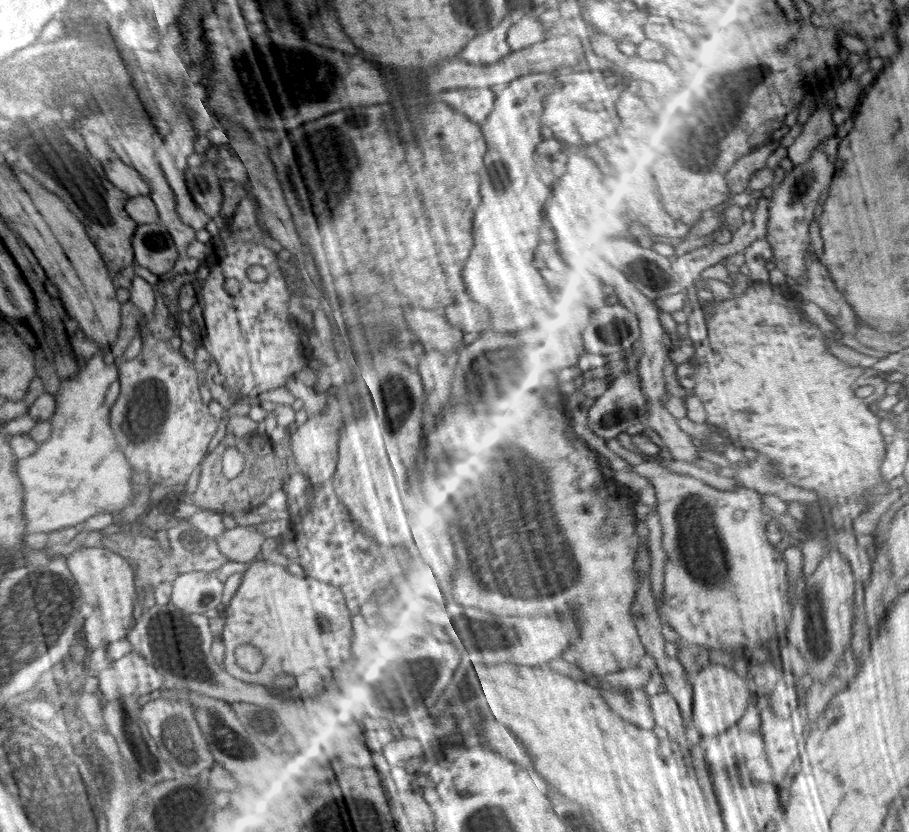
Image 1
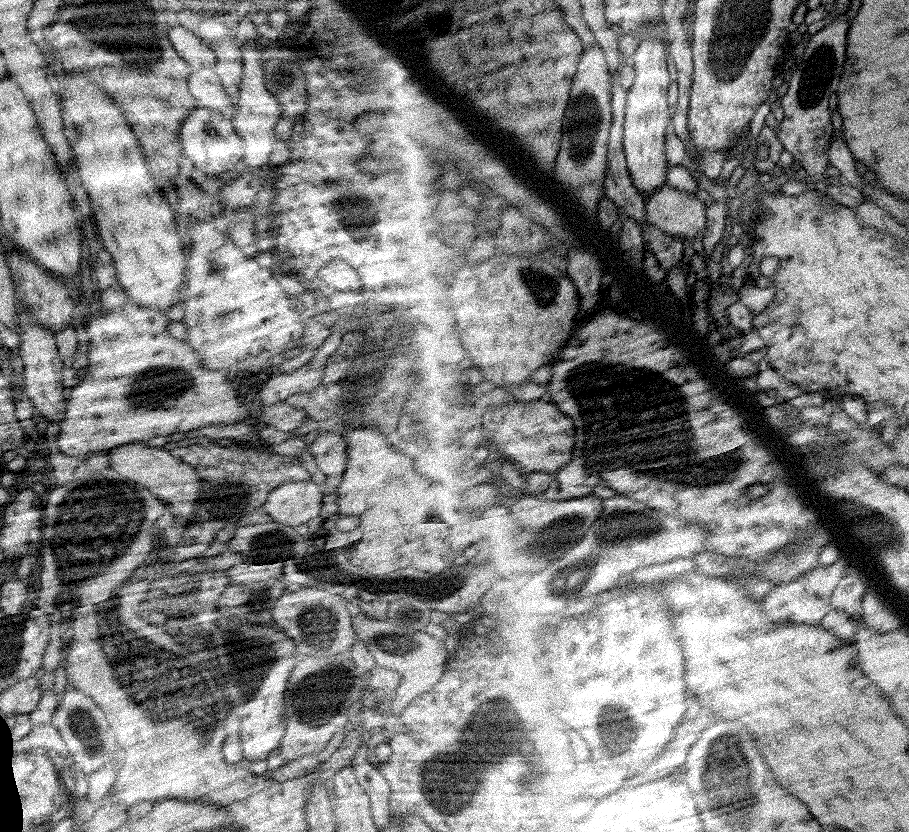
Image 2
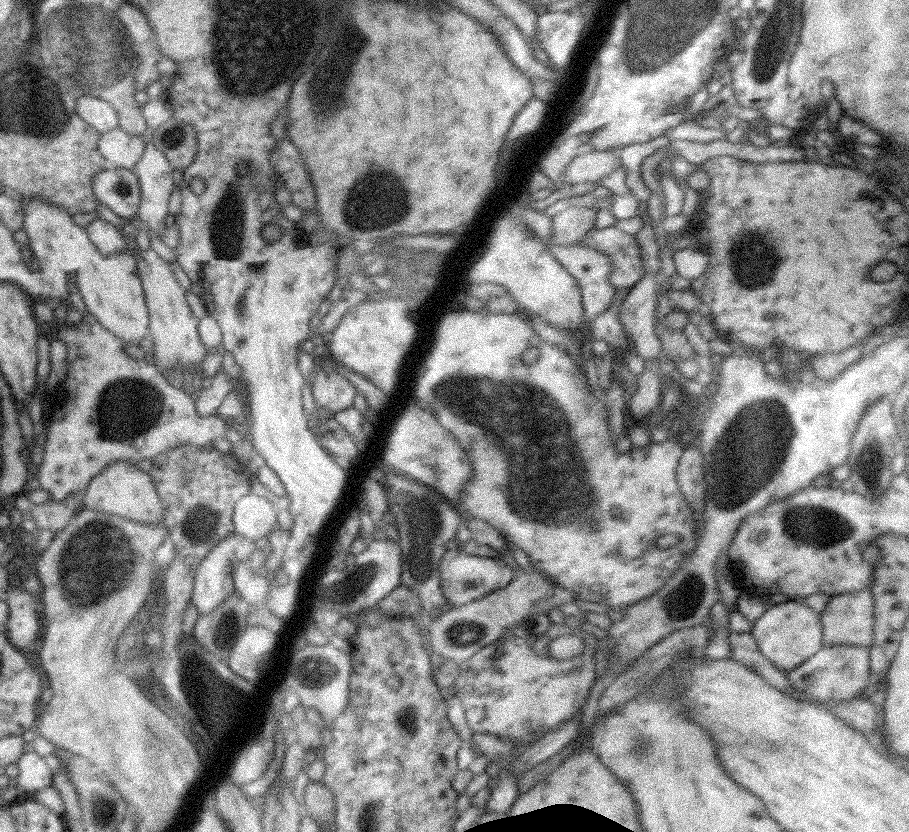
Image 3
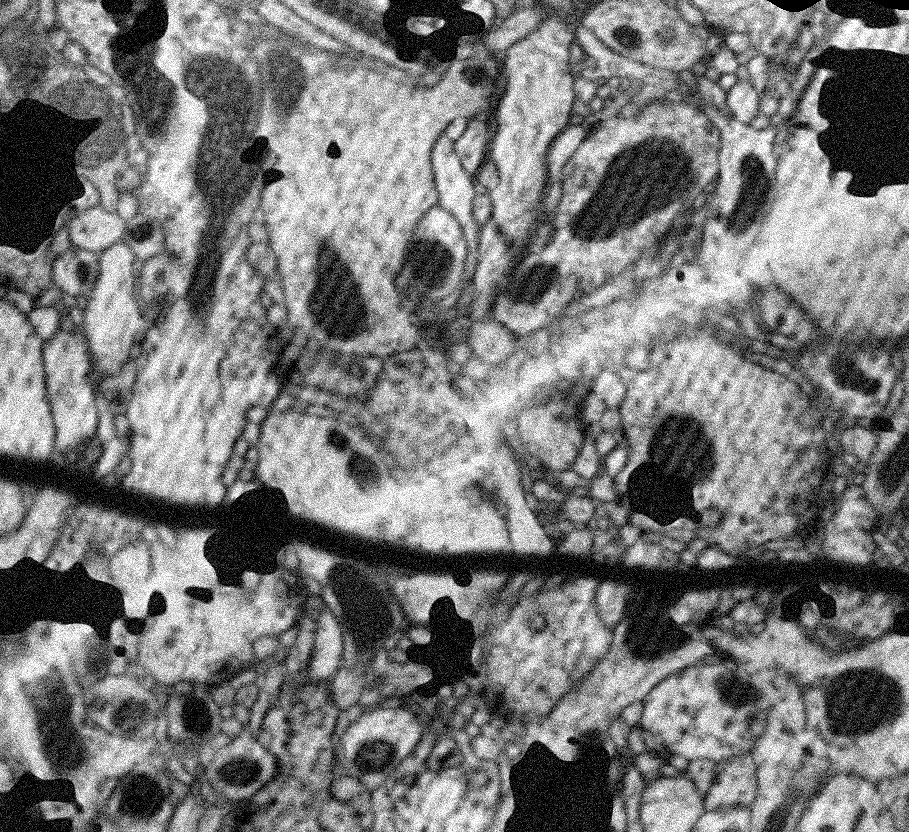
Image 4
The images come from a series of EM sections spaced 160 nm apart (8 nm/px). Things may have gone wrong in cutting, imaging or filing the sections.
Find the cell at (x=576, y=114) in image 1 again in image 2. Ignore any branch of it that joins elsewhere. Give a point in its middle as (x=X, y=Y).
(x=632, y=0)

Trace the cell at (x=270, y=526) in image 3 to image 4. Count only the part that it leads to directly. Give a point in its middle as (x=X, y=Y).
(x=131, y=568)

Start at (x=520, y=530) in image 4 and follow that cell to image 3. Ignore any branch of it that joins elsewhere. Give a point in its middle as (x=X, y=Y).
(x=511, y=259)

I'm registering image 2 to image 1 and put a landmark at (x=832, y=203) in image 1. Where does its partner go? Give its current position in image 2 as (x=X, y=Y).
(x=846, y=96)

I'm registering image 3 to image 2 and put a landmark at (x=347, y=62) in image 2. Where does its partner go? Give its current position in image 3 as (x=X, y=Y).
(x=230, y=109)

